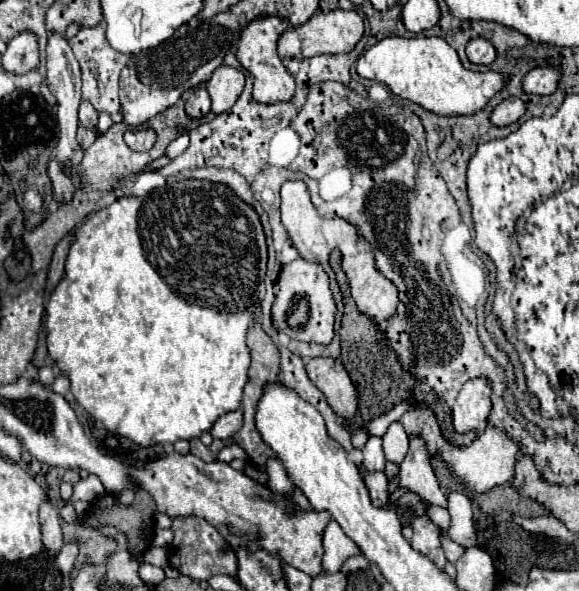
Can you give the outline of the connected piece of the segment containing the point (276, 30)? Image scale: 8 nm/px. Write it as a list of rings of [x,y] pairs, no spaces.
[[[256,17],[250,21],[240,35],[236,57],[242,63],[244,69],[250,71],[254,77],[254,99],[260,103],[274,103],[274,101],[288,101],[294,95],[294,77],[288,73],[288,69],[282,65],[282,59],[278,55],[276,43],[278,37],[286,31],[288,19],[286,17]]]

